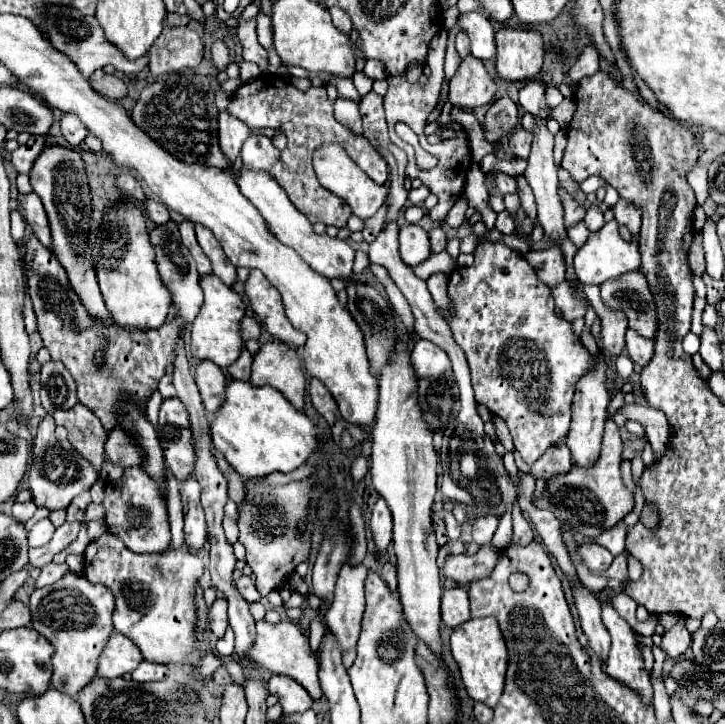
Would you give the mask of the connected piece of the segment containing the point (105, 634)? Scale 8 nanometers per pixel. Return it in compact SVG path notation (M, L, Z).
M69 573L65 575L65 579L49 587L35 589L29 607L33 615L31 623L33 629L55 645L51 687L65 695L75 697L97 675L97 659L113 631L111 625L111 613L115 607L113 593L109 593L107 587L89 583L83 575Z

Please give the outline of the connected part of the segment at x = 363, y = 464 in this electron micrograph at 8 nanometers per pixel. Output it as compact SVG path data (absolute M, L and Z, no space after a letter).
M355 459L351 463L351 479L353 479L353 485L361 483L365 475L367 475L367 459Z

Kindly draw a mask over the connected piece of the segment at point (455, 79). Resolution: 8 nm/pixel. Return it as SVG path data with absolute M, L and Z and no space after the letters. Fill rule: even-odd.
M469 55L463 59L457 73L449 79L449 101L453 105L475 109L493 101L497 85L487 73L483 61Z

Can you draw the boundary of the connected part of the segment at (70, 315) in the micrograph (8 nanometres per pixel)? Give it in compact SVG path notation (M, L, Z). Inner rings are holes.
M31 237L29 245L27 245L27 253L25 253L25 267L27 267L27 277L29 277L29 293L31 293L31 301L35 307L35 315L37 315L37 331L43 339L43 345L49 349L53 359L61 359L65 363L65 367L69 367L73 379L77 381L77 397L79 403L83 403L87 409L91 409L103 423L103 429L109 433L115 429L117 425L117 403L121 401L133 401L141 407L141 411L145 411L145 405L151 397L151 393L157 389L159 379L165 375L165 369L175 361L177 355L177 341L183 337L183 327L185 321L175 313L171 323L163 323L157 329L137 329L131 331L117 327L115 323L103 323L97 317L93 319L87 309L83 307L79 295L73 291L67 273L63 269L63 265L57 261L57 257L45 249L37 237ZM101 351L101 359L95 359L95 353Z

